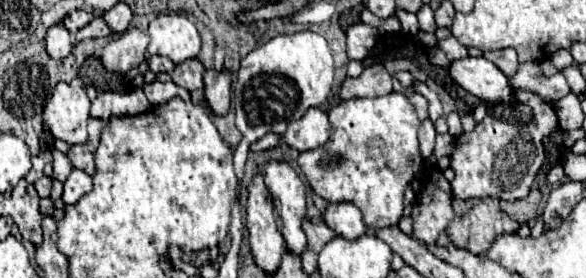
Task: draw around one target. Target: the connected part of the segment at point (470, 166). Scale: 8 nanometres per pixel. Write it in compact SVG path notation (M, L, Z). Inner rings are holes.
M521 90L517 96L523 104L533 108L531 124L507 124L503 120L487 116L475 126L473 132L463 132L459 138L455 138L455 150L451 154L451 168L455 170L455 180L451 186L455 198L497 198L515 202L529 194L535 174L539 172L545 158L543 138L557 128L557 116L553 106L541 102L537 94Z

